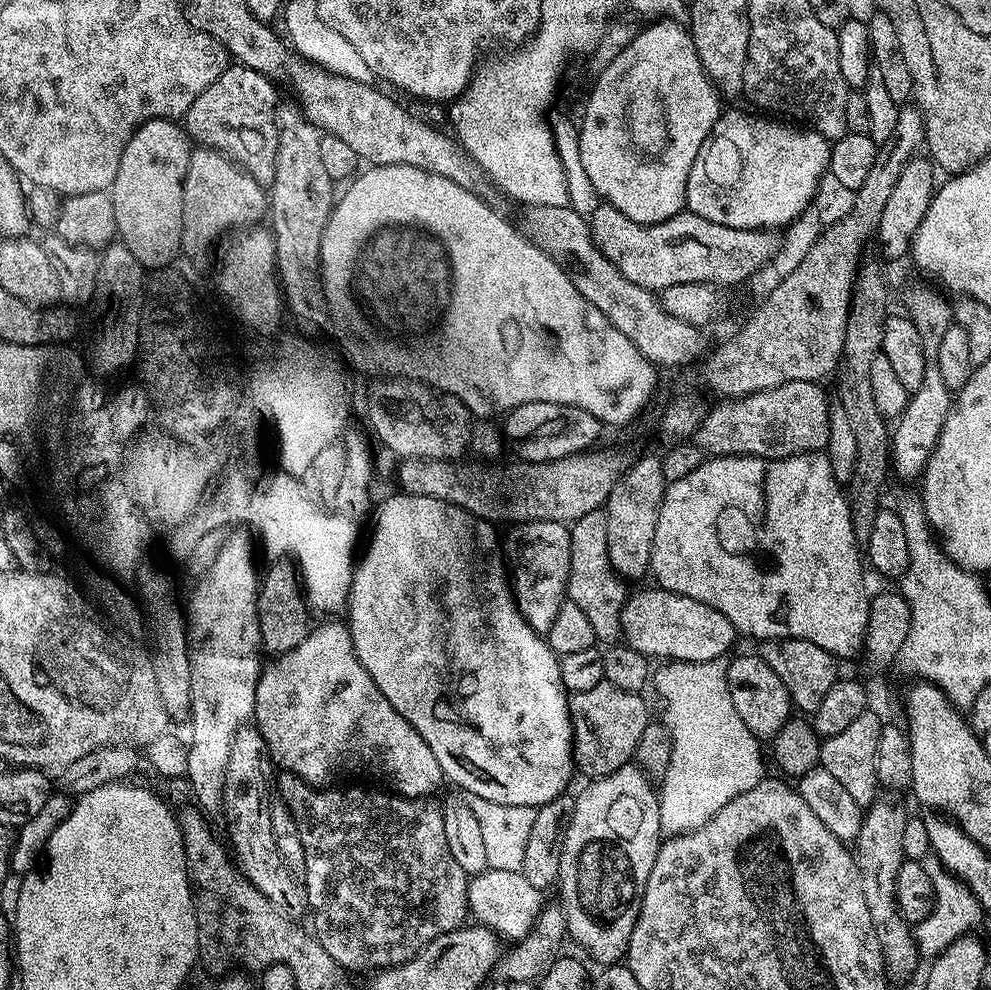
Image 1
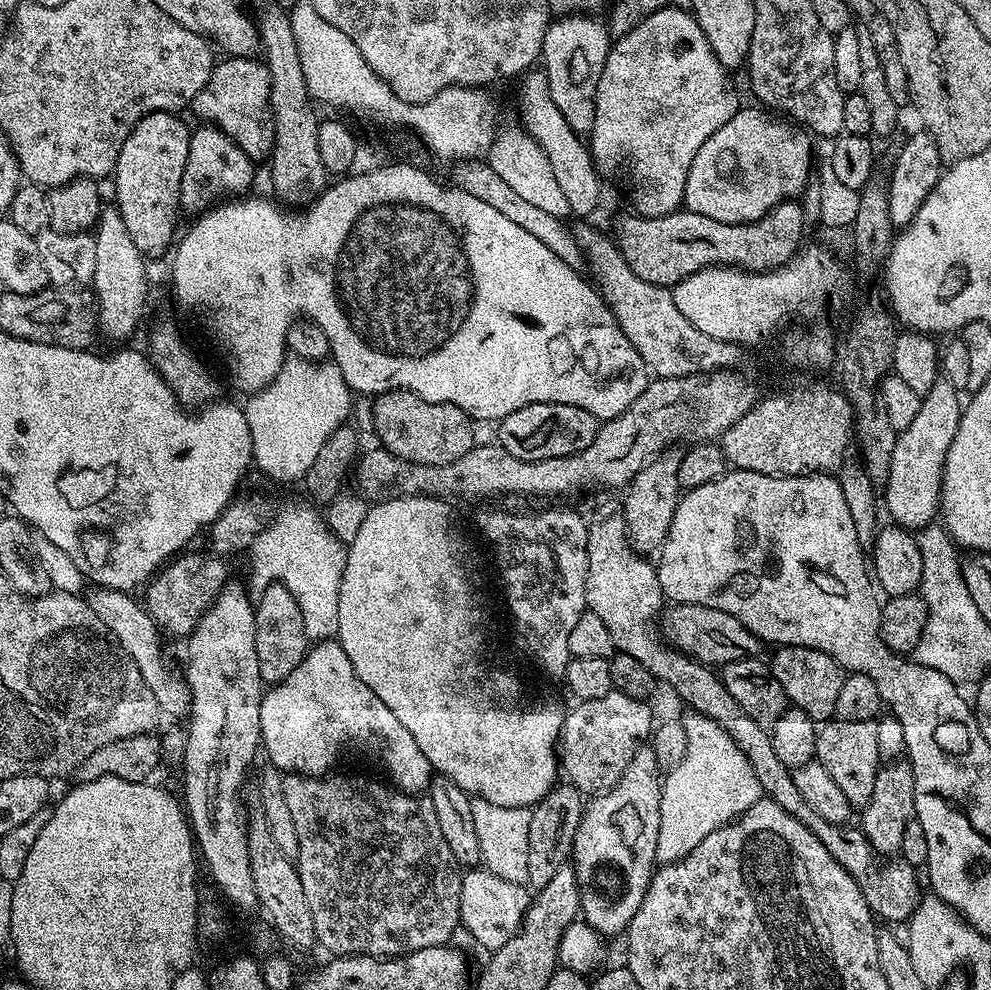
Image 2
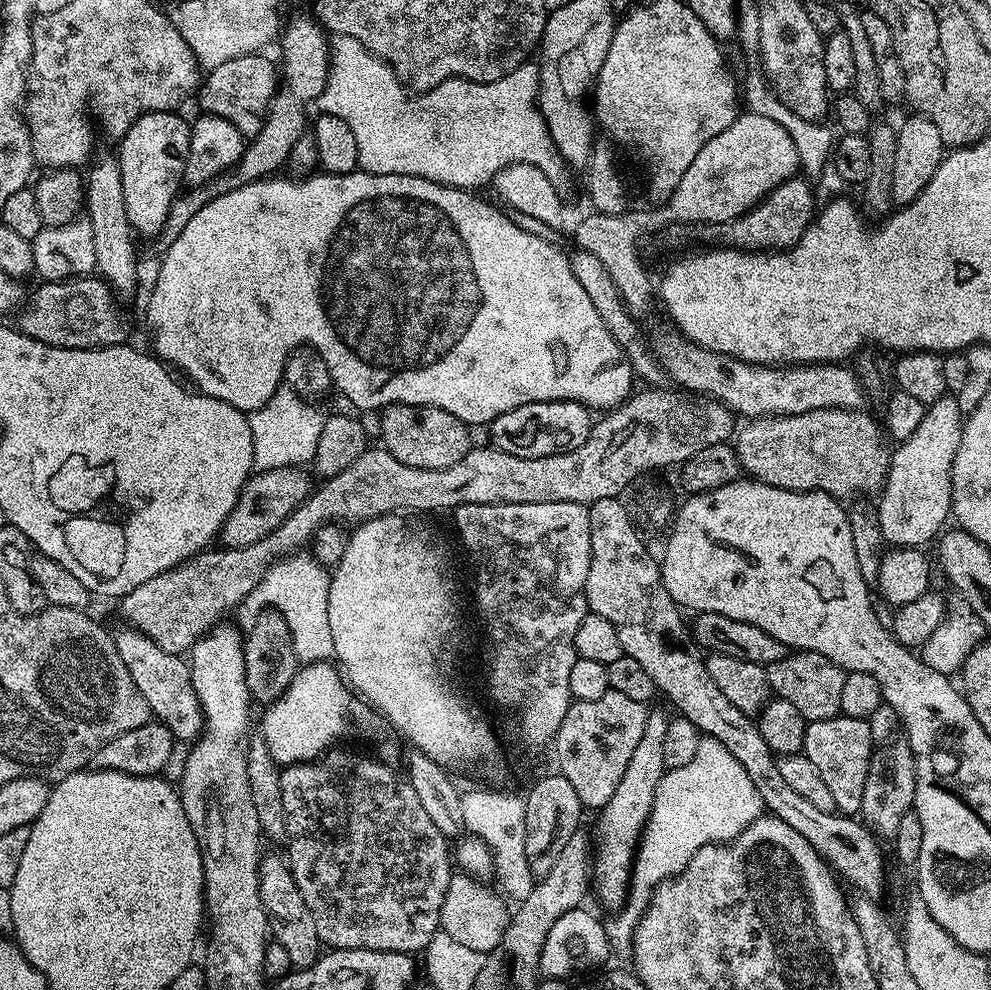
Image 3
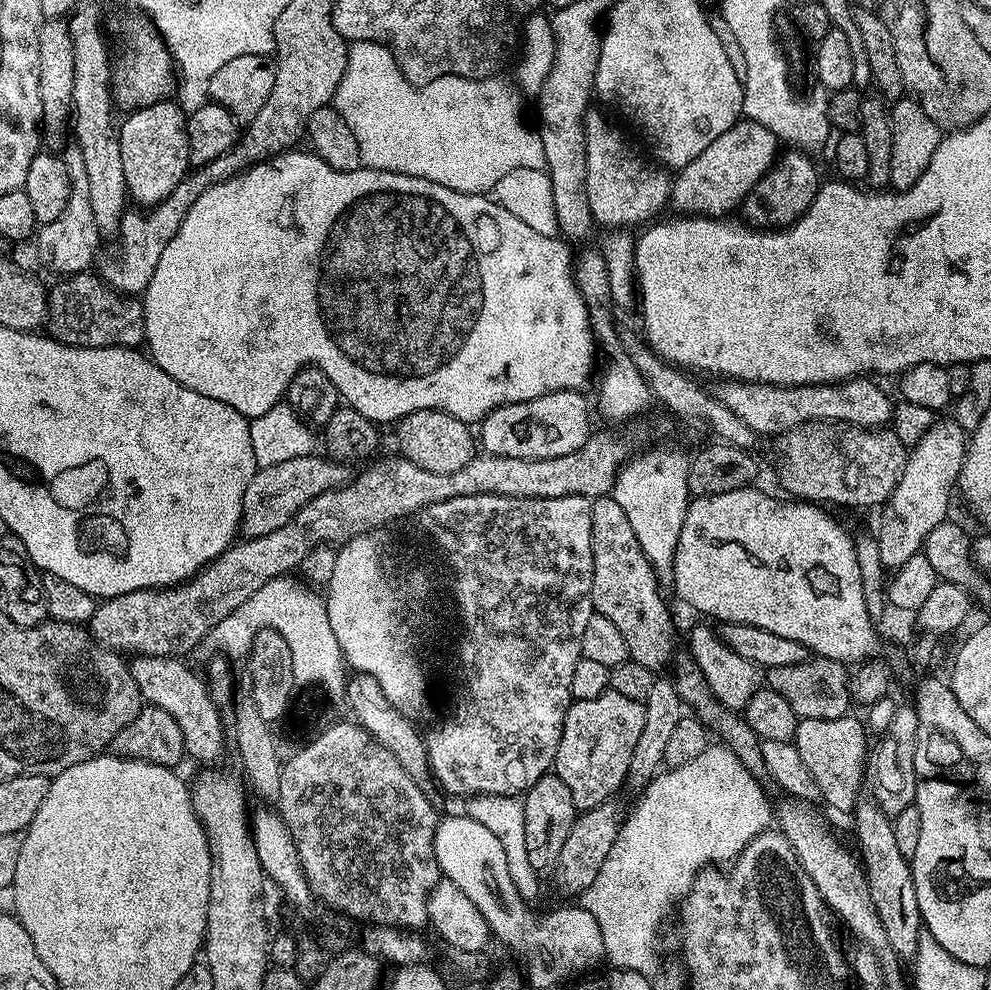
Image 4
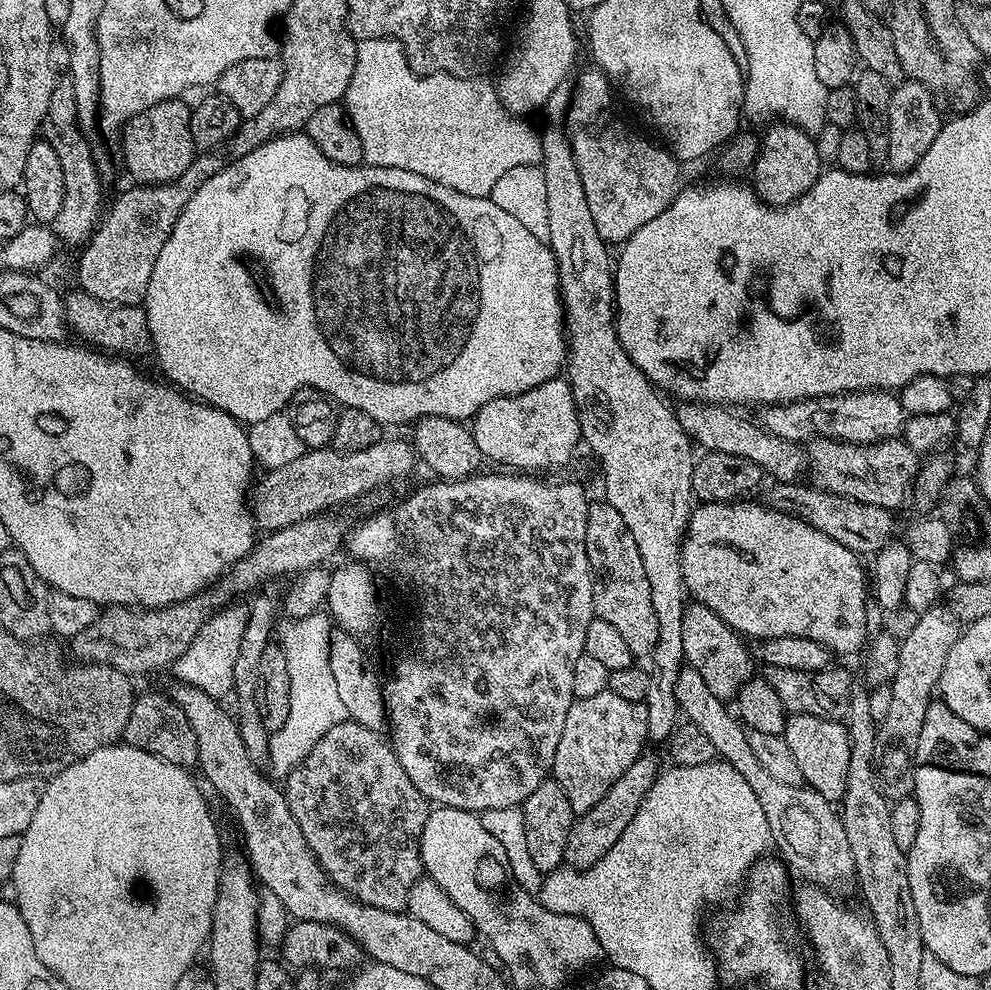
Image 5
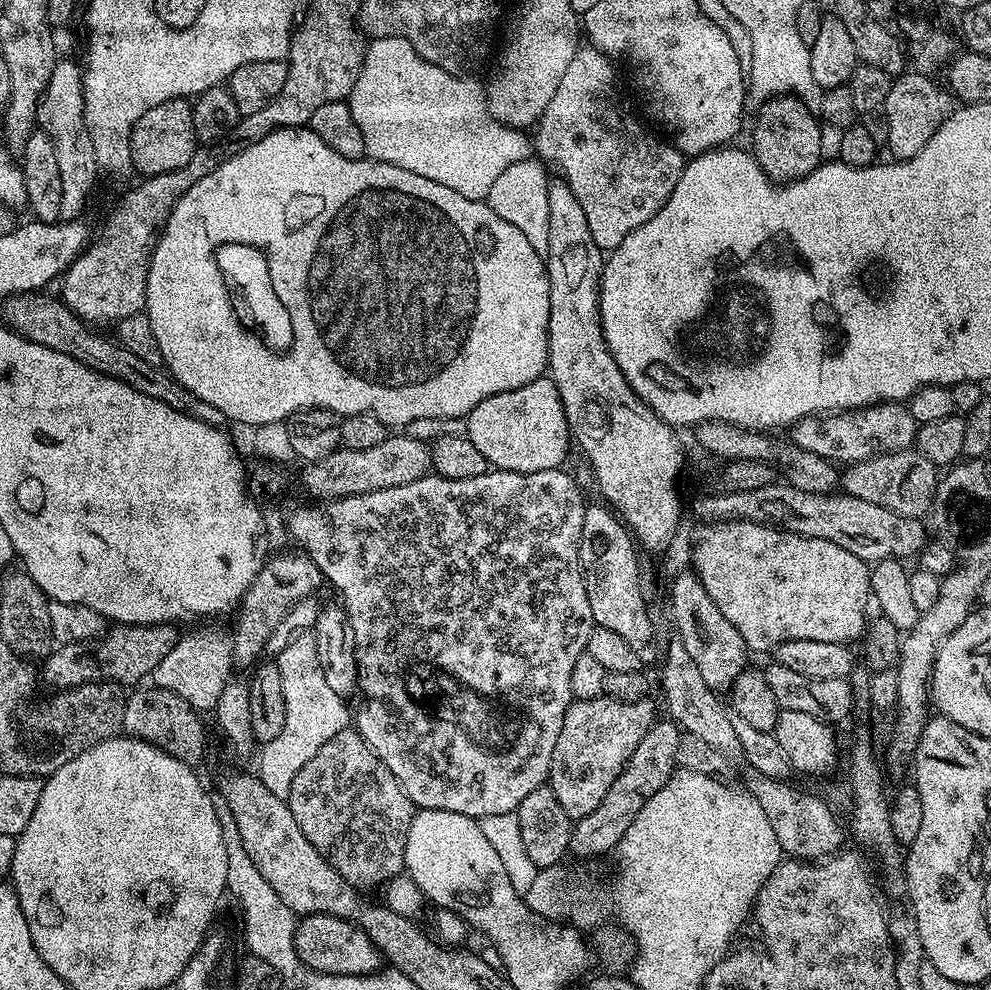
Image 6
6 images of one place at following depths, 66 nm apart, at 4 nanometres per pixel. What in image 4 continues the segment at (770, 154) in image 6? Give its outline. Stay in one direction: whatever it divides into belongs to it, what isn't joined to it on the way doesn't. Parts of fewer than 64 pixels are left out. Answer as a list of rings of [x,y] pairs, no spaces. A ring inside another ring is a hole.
[[[781,151],[774,165],[743,200],[743,219],[760,230],[779,230],[793,224],[814,202],[822,183],[820,172],[812,160],[815,159],[807,152]]]

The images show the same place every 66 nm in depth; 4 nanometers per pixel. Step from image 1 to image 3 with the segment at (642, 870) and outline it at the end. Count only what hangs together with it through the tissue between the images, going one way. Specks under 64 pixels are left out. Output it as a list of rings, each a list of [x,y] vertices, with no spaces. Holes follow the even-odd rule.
[[[656,710],[649,711],[646,730],[634,749],[630,758],[630,766],[626,766],[626,774],[622,774],[622,782],[618,782],[618,790],[614,790],[614,798],[599,809],[600,821],[596,824],[596,832],[600,835],[600,844],[595,845],[592,857],[592,883],[594,896],[597,896],[606,907],[616,910],[628,898],[628,886],[632,882],[632,865],[636,859],[638,841],[644,835],[644,828],[654,806],[654,794],[658,790],[660,780],[664,777],[665,766],[662,758],[662,742],[666,738],[669,717]]]

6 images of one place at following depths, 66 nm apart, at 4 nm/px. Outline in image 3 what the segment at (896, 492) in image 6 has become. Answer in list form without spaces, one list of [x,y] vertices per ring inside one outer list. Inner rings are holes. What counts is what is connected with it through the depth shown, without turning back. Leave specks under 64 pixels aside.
[[[826,407],[805,414],[755,417],[736,434],[734,447],[741,469],[764,484],[798,492],[828,492],[840,500],[879,493],[892,452],[885,429],[866,413]]]

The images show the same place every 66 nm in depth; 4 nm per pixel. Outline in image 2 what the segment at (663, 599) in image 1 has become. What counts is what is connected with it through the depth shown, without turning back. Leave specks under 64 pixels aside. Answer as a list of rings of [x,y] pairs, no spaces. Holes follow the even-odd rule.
[[[672,604],[662,616],[662,635],[677,652],[685,652],[692,659],[709,666],[723,666],[761,655],[762,644],[755,634],[746,630],[746,626],[742,626],[734,614],[726,614],[726,610],[714,610],[714,606]]]

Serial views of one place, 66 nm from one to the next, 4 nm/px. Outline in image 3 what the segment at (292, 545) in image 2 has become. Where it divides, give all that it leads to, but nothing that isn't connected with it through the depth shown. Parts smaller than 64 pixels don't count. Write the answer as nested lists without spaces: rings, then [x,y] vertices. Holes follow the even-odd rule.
[[[293,554],[277,560],[262,574],[258,586],[246,594],[238,609],[241,629],[253,628],[258,614],[266,608],[275,608],[290,626],[297,661],[304,664],[328,662],[334,656],[334,638],[330,638],[330,582],[329,569],[311,554]]]

